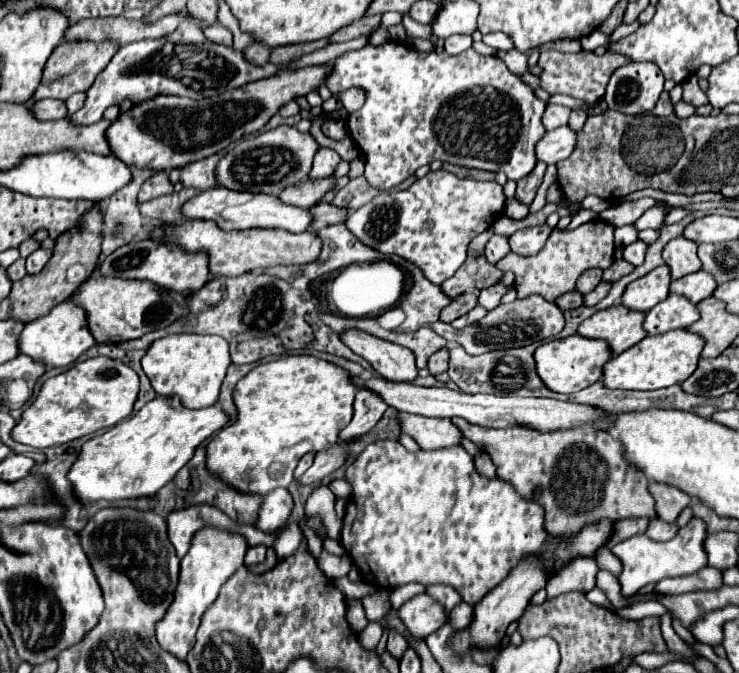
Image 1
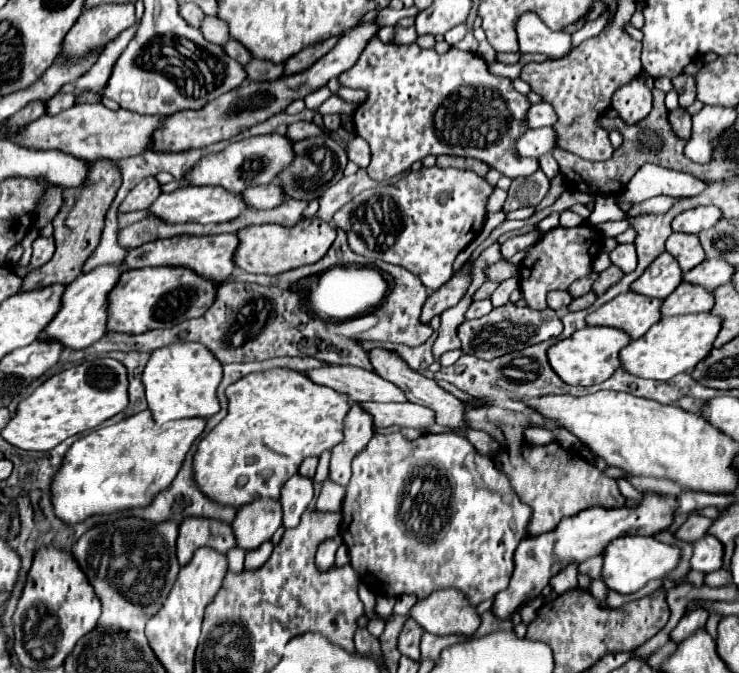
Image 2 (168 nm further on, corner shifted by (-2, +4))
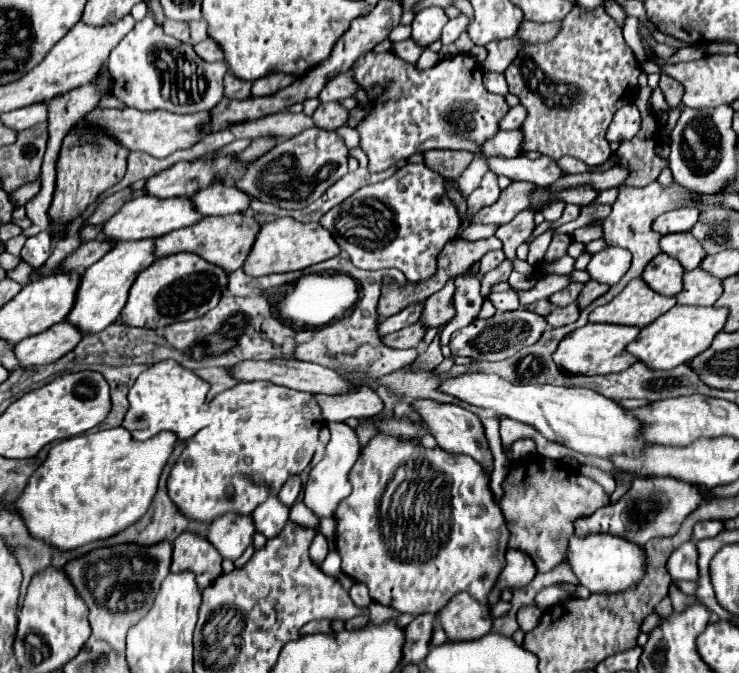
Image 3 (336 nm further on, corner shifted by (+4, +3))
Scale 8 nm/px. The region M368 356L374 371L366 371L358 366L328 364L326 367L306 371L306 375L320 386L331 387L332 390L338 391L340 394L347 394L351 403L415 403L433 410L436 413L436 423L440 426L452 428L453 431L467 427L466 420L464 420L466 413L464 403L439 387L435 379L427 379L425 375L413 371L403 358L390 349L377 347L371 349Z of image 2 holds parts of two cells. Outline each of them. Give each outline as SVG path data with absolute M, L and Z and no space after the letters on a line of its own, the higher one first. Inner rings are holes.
M377 347L371 349L368 353L370 363L373 370L377 375L387 379L391 383L395 383L396 387L400 387L400 390L404 391L404 395L407 397L408 402L415 403L416 405L424 405L429 407L436 413L436 423L446 428L452 428L452 430L460 430L466 428L466 420L464 420L464 414L466 413L466 407L457 397L447 392L445 389L439 387L435 379L427 379L425 375L421 375L418 371L413 371L411 367L408 367L407 362L404 362L403 358L400 358L395 351L390 349L382 349Z
M328 364L306 371L306 375L320 386L347 394L351 403L408 403L404 391L395 383L383 379L375 371L366 371L358 366Z

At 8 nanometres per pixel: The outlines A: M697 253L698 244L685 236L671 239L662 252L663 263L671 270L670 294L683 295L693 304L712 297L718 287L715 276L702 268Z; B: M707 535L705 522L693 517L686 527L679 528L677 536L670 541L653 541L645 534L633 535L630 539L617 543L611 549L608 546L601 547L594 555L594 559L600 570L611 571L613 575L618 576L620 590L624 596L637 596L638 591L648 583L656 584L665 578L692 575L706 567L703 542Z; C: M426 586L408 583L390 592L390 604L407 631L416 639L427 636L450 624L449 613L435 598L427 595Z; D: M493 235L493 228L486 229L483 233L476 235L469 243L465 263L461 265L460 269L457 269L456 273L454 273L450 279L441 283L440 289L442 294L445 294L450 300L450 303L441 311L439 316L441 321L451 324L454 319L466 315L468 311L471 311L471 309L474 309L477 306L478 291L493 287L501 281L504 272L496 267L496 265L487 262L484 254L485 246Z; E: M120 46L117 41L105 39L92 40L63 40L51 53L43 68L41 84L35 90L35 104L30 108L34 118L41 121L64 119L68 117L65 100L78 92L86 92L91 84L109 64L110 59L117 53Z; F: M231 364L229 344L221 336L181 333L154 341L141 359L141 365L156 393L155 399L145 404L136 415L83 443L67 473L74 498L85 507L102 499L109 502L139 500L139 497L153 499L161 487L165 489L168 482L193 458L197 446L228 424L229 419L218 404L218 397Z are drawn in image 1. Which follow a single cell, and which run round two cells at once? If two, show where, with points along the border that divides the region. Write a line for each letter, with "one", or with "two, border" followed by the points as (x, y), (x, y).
A: two, border (701, 268), (686, 274), (672, 280)
B: two, border (610, 549), (610, 552), (621, 565), (618, 576)
C: two, border (424, 593), (415, 594), (396, 611)
D: two, border (477, 291), (472, 289), (450, 300)
E: two, border (35, 102), (45, 97), (61, 99), (64, 102)
F: two, border (156, 396), (174, 399), (187, 409), (200, 409), (217, 404)

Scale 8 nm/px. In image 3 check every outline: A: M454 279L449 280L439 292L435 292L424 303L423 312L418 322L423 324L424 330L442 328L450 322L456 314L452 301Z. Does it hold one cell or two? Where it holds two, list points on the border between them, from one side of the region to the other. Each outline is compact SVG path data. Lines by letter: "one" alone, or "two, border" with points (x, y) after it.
A: one

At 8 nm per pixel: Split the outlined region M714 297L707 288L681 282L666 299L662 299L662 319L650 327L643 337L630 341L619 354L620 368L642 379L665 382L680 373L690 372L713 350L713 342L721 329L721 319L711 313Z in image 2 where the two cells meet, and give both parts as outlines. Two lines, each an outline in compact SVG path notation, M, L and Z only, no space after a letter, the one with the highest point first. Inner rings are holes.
M681 282L660 306L661 317L673 317L694 313L711 312L714 297L707 288L687 282Z
M711 312L662 317L643 337L630 341L619 354L620 368L642 379L665 382L680 373L690 372L713 350L721 329L721 319Z

